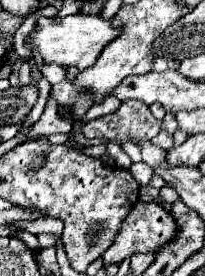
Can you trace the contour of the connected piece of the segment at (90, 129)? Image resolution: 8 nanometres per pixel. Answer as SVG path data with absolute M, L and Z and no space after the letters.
M127 100L117 112L101 116L83 124L85 138L107 138L109 142L139 142L151 140L161 130L161 120L157 120L149 106L139 100Z

